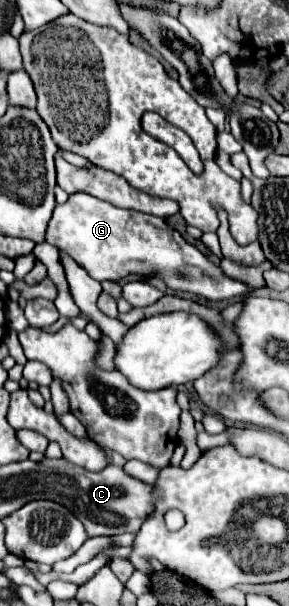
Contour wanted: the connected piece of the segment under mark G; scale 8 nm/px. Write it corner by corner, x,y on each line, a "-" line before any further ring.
84,192
72,194
66,204
54,208
46,240
66,250
98,282
120,280
126,274
152,276
164,280
170,290
192,292
212,302
240,298
252,292
248,284
226,276
218,264
210,262
194,244
186,242
164,218
124,210

